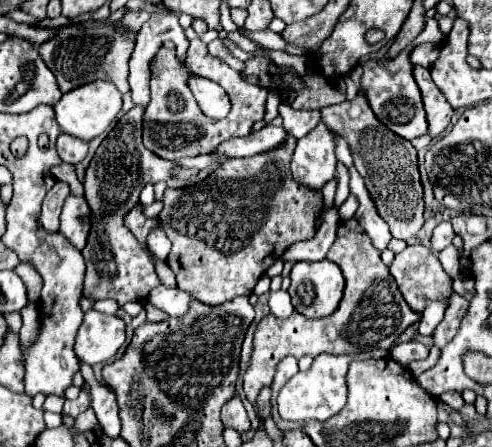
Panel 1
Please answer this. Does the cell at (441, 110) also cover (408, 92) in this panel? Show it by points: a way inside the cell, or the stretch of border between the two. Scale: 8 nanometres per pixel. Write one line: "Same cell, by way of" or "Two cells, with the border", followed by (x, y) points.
Two cells, with the border (415, 65), (413, 75), (420, 87), (423, 107), (426, 111), (427, 134)

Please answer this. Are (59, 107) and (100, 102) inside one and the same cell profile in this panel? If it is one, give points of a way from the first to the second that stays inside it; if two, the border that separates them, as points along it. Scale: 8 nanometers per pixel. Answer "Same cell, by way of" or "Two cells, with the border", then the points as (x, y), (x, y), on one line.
Same cell, by way of (79, 111)

